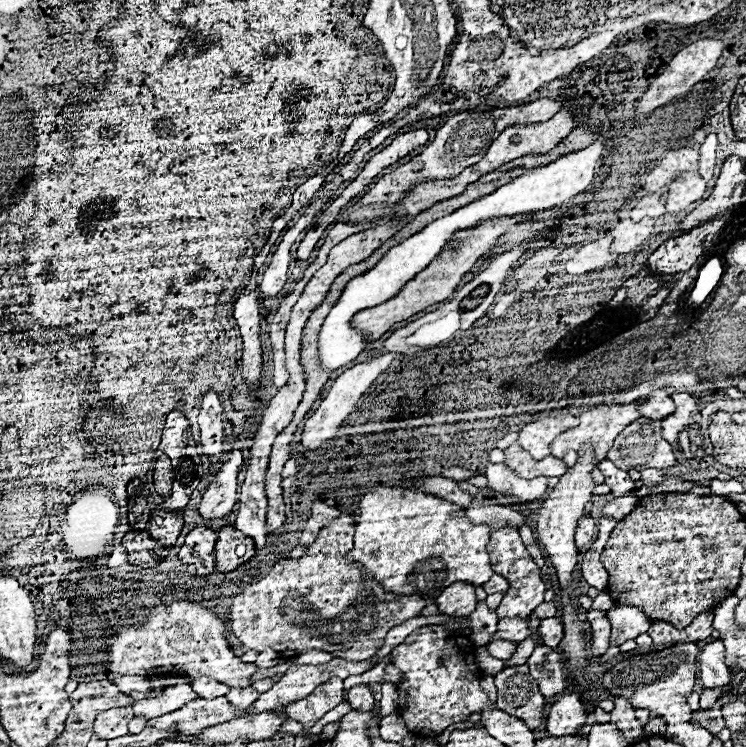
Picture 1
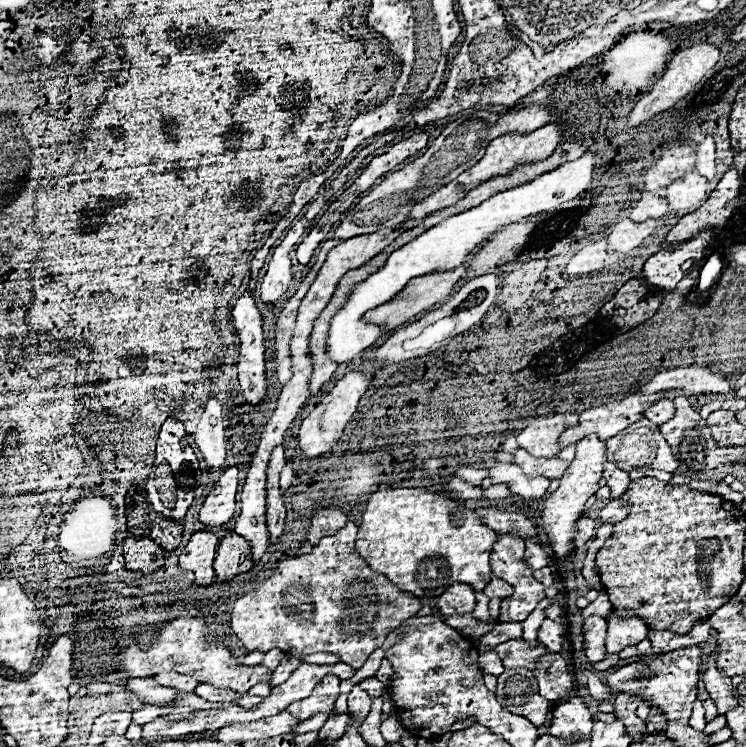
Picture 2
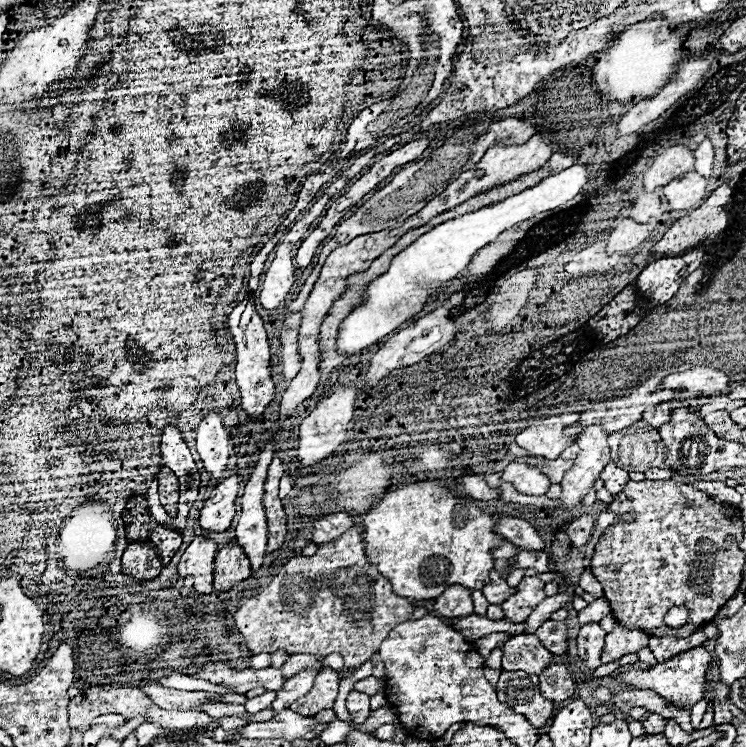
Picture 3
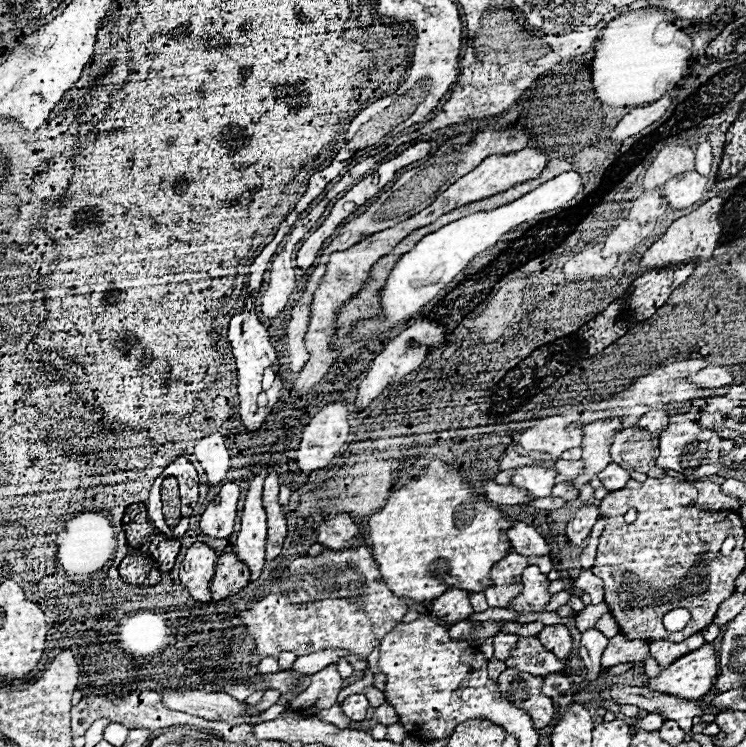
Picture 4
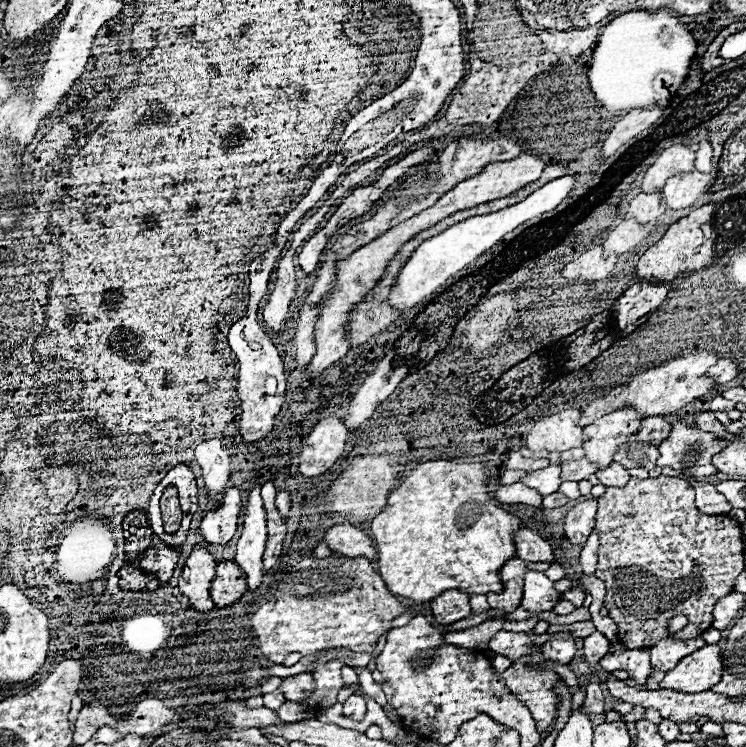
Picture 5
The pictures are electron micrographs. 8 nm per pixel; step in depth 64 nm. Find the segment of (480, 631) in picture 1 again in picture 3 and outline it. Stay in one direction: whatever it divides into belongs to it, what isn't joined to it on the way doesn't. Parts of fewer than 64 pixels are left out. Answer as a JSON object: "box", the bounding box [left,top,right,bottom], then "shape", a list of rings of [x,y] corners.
{"box":[472,590,490,616],"shape":[[[474,590],[474,592],[472,592],[472,600],[474,600],[474,614],[484,616],[484,614],[486,614],[486,608],[488,608],[490,602],[484,598],[484,594],[482,594],[480,590]]]}

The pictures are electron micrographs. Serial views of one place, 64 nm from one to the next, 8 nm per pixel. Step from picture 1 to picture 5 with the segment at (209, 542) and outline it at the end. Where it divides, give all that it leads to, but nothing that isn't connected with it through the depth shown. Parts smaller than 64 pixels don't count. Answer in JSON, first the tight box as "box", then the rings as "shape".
{"box":[180,544,216,612],"shape":[[[196,544],[182,568],[180,590],[190,598],[192,606],[200,612],[208,612],[214,608],[214,602],[210,598],[210,580],[214,580],[214,572],[216,560],[206,548]]]}

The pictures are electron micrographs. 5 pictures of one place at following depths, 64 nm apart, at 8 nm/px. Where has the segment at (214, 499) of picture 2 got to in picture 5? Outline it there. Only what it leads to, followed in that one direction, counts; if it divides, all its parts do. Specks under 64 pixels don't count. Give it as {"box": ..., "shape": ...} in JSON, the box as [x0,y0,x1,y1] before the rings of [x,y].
{"box":[200,486,240,544],"shape":[[[232,486],[224,492],[222,504],[216,510],[206,512],[206,516],[202,518],[200,534],[204,536],[204,540],[212,544],[228,544],[236,534],[238,512],[240,512],[240,490]]]}

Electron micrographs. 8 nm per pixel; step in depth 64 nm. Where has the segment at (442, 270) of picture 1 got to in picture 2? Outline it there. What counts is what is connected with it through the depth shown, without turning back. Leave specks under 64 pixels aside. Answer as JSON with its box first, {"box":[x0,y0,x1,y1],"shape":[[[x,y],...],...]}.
{"box":[362,242,486,332],"shape":[[[482,242],[480,246],[476,246],[476,248],[466,256],[466,260],[464,260],[458,268],[442,270],[442,272],[430,272],[430,274],[426,274],[426,276],[418,276],[416,280],[410,280],[410,284],[406,284],[406,288],[404,288],[394,300],[390,300],[388,304],[382,304],[380,308],[368,310],[368,312],[362,316],[362,320],[366,320],[368,324],[376,324],[376,326],[380,326],[384,332],[390,332],[392,328],[396,328],[396,326],[408,322],[408,320],[410,320],[412,316],[416,316],[418,312],[430,308],[430,306],[436,304],[436,302],[442,302],[444,298],[448,298],[448,296],[452,294],[452,288],[454,288],[456,282],[464,276],[466,268],[470,266],[470,260],[480,252],[480,248],[482,248],[484,244],[486,244],[486,242]]]}

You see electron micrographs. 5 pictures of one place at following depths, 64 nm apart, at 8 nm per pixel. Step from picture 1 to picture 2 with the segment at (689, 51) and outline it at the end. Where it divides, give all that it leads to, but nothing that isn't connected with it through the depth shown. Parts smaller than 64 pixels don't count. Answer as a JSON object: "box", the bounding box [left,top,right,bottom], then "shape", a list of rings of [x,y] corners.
{"box":[628,42,720,126],"shape":[[[708,42],[694,44],[694,46],[674,54],[674,58],[668,62],[666,72],[656,80],[652,90],[646,92],[646,96],[632,108],[632,112],[628,116],[628,126],[640,126],[644,120],[654,118],[658,112],[672,108],[674,102],[678,102],[682,96],[686,96],[686,92],[690,92],[706,76],[706,72],[710,68],[714,68],[714,64],[718,60],[720,60],[720,48],[714,46],[714,44],[708,44]]]}

